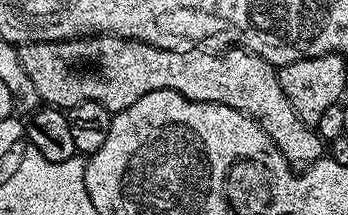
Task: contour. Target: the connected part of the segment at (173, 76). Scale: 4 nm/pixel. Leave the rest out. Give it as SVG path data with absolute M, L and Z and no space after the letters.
M96 34L94 36L81 36L73 40L58 40L50 44L49 42L37 42L36 44L22 45L19 57L21 58L21 66L25 66L25 74L29 74L29 78L33 81L33 86L37 86L40 101L46 102L48 105L54 106L60 110L71 108L77 102L82 100L92 100L93 102L101 102L101 106L105 106L111 113L120 112L129 106L133 106L133 102L137 102L137 98L141 98L145 94L149 94L153 90L173 90L177 94L181 94L190 100L197 102L209 102L210 104L224 104L238 112L244 112L246 116L256 120L264 130L269 134L269 138L283 151L284 156L295 166L310 166L316 164L325 156L325 141L318 131L310 124L303 124L301 118L297 118L297 114L293 110L293 106L289 106L289 98L285 98L285 94L281 90L281 82L276 65L270 64L265 58L261 58L257 54L247 52L244 48L238 46L227 49L226 52L213 53L202 50L191 50L195 52L187 52L188 50L176 50L173 48L158 48L152 44L146 44L140 40L126 40L120 36L105 36Z

